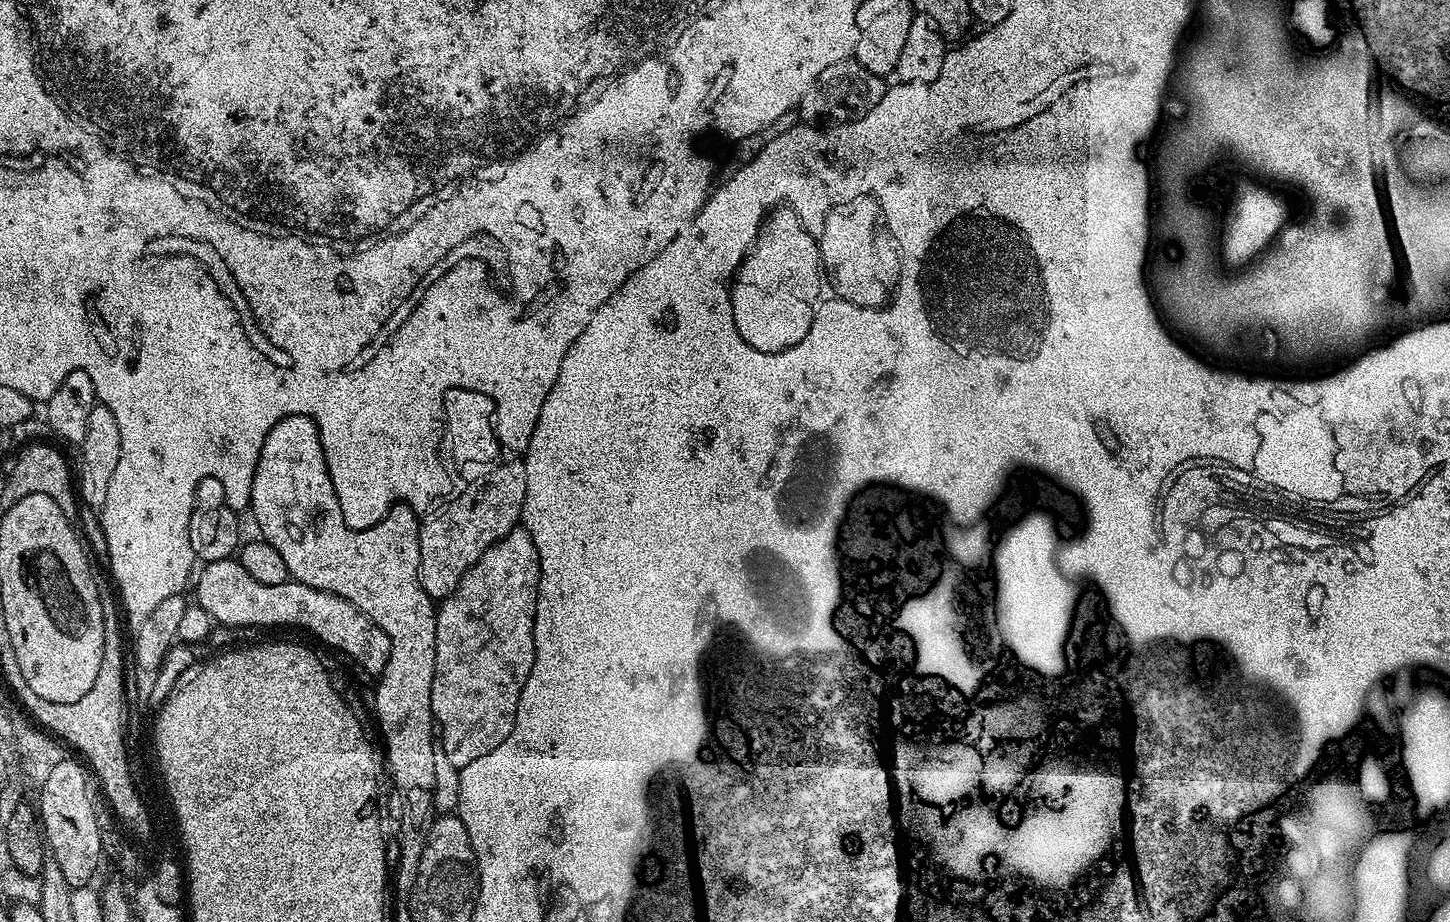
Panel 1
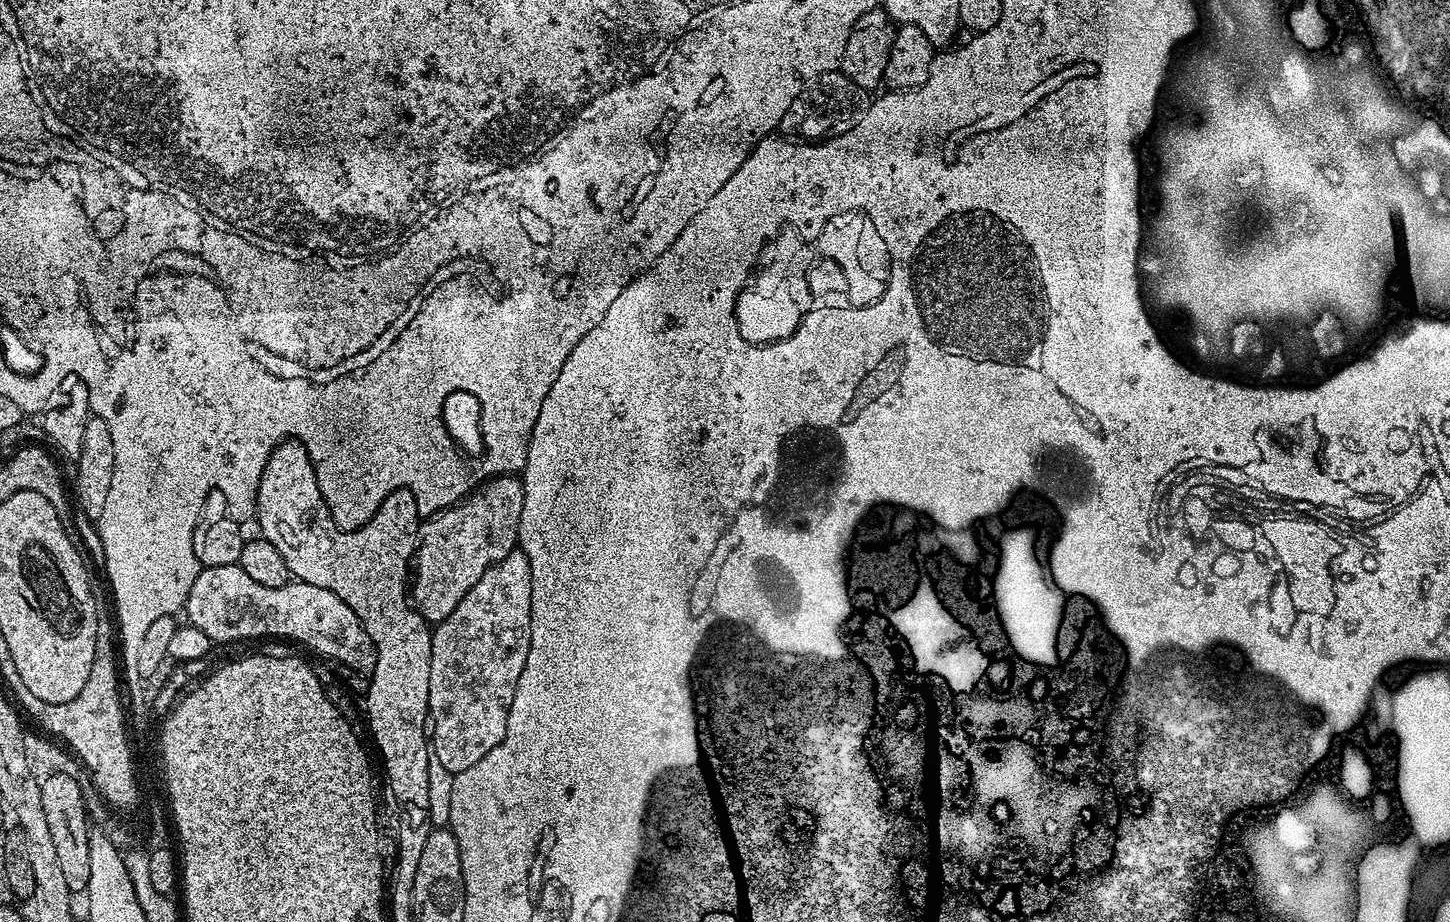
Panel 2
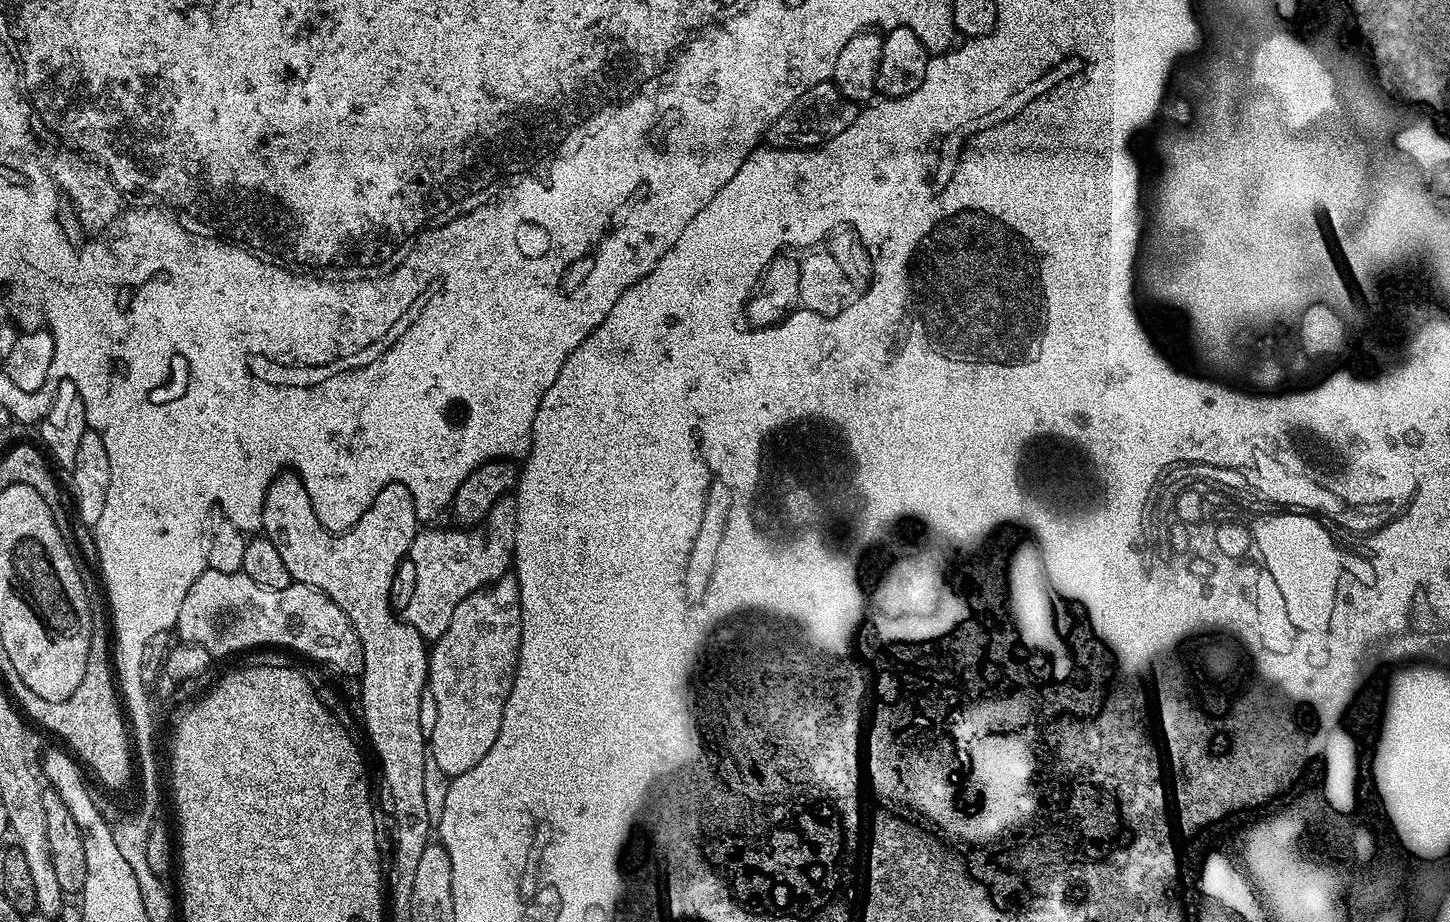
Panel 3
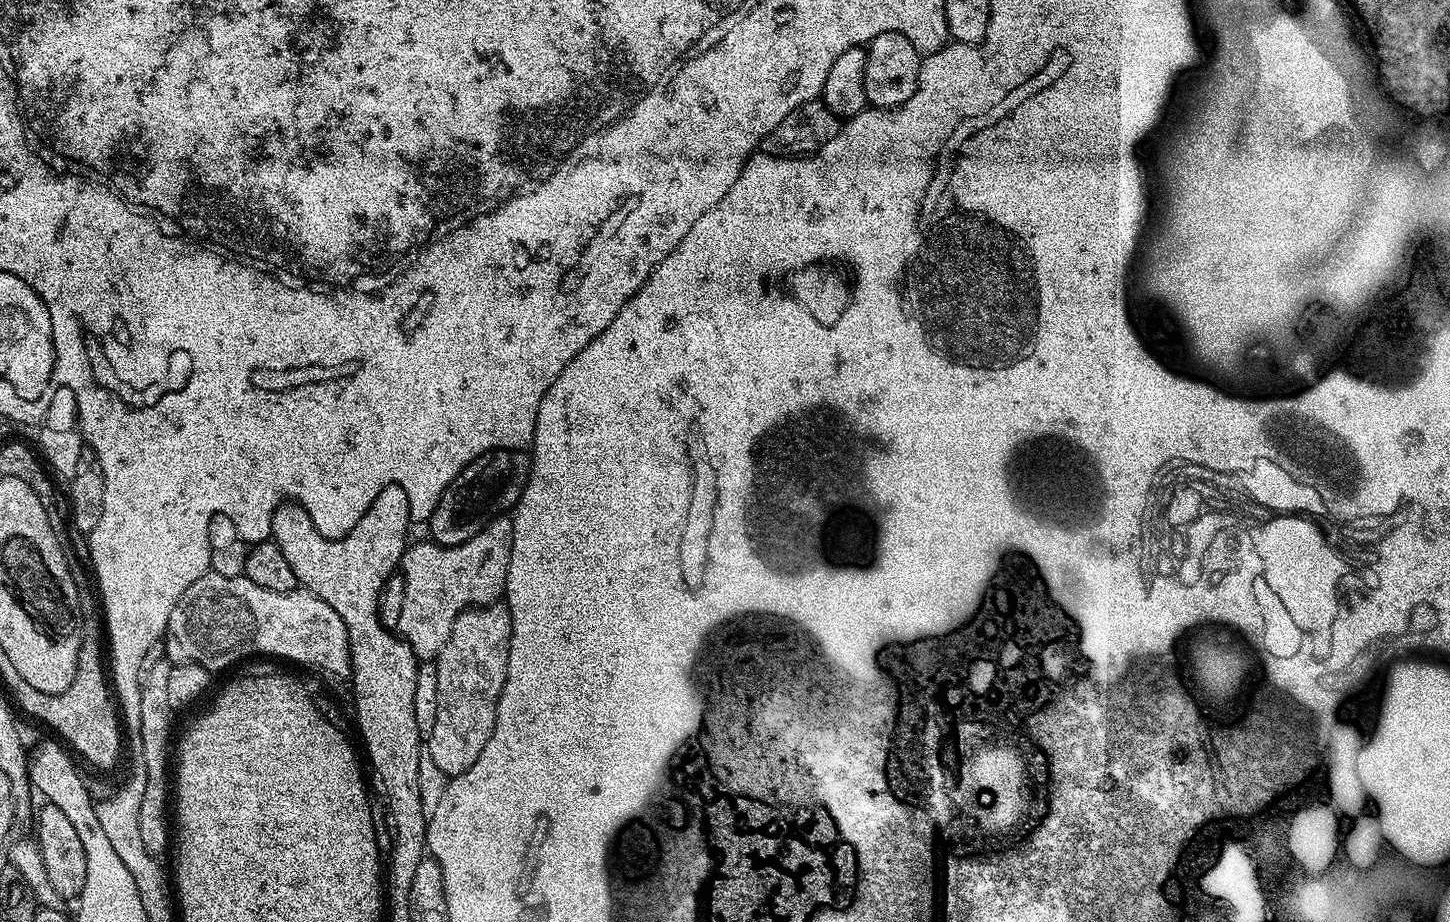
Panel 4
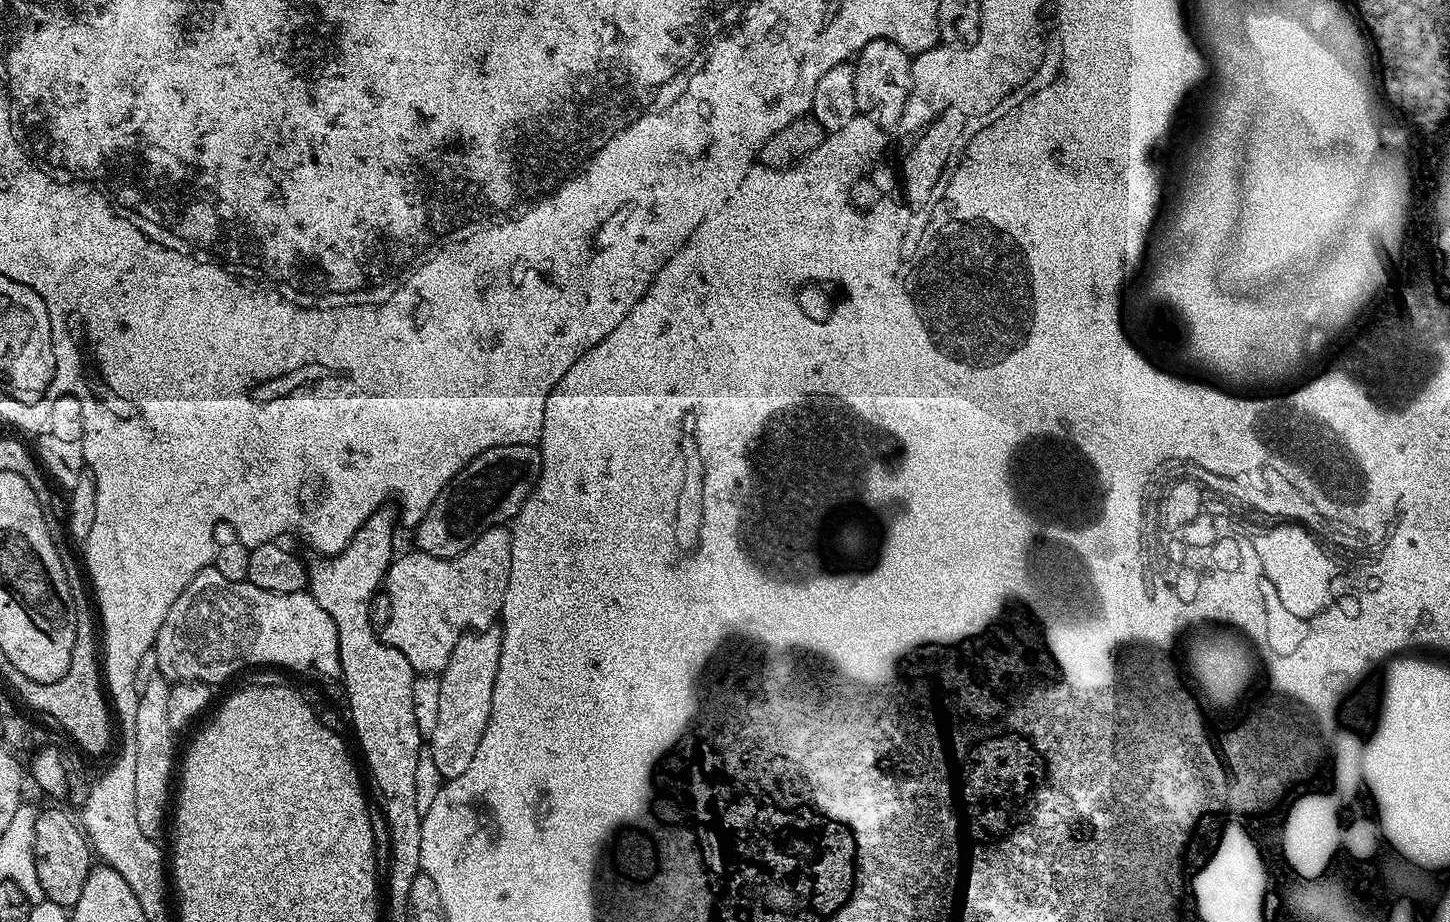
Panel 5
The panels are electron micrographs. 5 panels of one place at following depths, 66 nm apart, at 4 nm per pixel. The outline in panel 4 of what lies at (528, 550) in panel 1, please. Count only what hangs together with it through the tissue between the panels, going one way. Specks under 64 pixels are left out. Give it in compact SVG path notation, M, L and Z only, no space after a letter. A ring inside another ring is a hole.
M503 603L467 608L454 622L446 646L434 663L438 674L438 714L426 747L442 774L451 778L478 762L490 734L494 734L498 698L506 686L508 651L512 641L512 616Z

